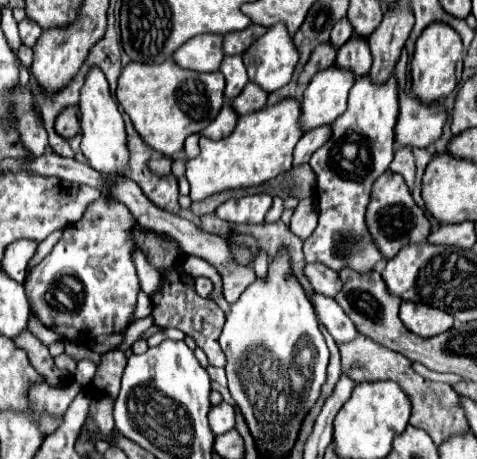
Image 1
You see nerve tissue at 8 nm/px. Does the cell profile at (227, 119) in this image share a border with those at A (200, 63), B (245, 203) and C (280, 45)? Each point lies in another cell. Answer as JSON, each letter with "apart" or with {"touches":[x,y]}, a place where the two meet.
{"A":"apart","B":"apart","C":"apart"}

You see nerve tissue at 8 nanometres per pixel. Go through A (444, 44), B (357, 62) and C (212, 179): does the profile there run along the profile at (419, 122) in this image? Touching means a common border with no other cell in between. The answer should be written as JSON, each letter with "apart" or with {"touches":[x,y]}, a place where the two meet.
{"A":{"touches":[423,102]},"B":"apart","C":"apart"}

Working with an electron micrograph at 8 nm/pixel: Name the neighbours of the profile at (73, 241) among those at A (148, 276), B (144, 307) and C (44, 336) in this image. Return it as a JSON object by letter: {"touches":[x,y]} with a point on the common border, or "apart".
{"A":{"touches":[136,270]},"B":{"touches":[135,306]},"C":{"touches":[49,328]}}

